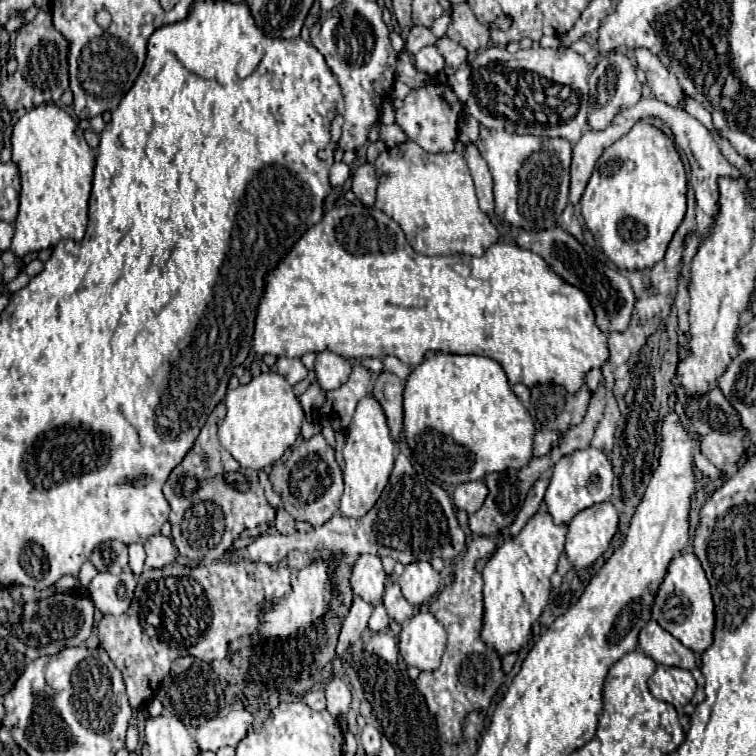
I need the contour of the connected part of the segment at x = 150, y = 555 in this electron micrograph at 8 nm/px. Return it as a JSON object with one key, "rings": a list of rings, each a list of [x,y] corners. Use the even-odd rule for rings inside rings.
{"rings":[[[152,535],[146,539],[144,549],[146,549],[146,563],[144,565],[148,569],[164,569],[174,563],[176,549],[174,549],[170,537]]]}

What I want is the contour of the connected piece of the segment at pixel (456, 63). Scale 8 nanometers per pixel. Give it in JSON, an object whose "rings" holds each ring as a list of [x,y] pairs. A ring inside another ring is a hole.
{"rings":[[[442,37],[442,39],[436,43],[436,47],[438,47],[440,53],[444,55],[446,63],[452,65],[452,67],[460,67],[460,65],[464,65],[464,63],[468,61],[468,51],[466,51],[460,43],[456,43],[456,41],[448,39],[448,37]]]}

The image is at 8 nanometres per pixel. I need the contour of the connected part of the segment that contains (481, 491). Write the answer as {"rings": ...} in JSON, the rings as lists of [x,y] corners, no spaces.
{"rings":[[[484,481],[462,483],[454,491],[454,505],[458,509],[466,509],[472,515],[482,507],[486,495],[488,495],[488,487],[484,487]]]}

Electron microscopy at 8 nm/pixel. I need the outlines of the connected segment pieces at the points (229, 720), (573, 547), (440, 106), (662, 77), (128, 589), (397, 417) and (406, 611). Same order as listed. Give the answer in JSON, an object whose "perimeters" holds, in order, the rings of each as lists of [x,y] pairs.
{"perimeters":[[[[234,709],[228,715],[218,715],[208,719],[204,725],[196,727],[194,741],[198,753],[218,751],[220,747],[236,747],[252,725],[252,713],[246,709]]],[[[610,501],[580,511],[568,525],[566,555],[576,569],[590,567],[608,549],[618,531],[618,511]]],[[[428,83],[424,87],[412,89],[406,95],[404,105],[400,109],[396,109],[396,123],[404,129],[408,139],[418,143],[424,151],[450,153],[450,151],[454,151],[456,141],[458,141],[458,121],[462,117],[462,111],[464,111],[464,107],[462,107],[460,99],[456,99],[456,95],[450,87]]],[[[634,49],[634,57],[638,67],[646,73],[648,77],[648,85],[652,89],[652,93],[656,95],[656,99],[668,103],[670,107],[682,107],[682,99],[684,99],[684,91],[676,79],[674,73],[670,73],[662,61],[652,55],[648,49]]],[[[130,571],[120,575],[98,573],[88,585],[88,595],[102,615],[122,615],[130,607],[134,589],[136,579]]],[[[384,371],[378,375],[378,383],[372,393],[376,395],[376,399],[384,409],[394,443],[400,443],[402,427],[404,427],[404,397],[402,397],[404,381],[398,379],[394,373]]],[[[388,583],[386,593],[384,593],[384,605],[388,609],[390,619],[394,619],[396,623],[406,621],[414,613],[414,607],[404,599],[398,583]]]]}

